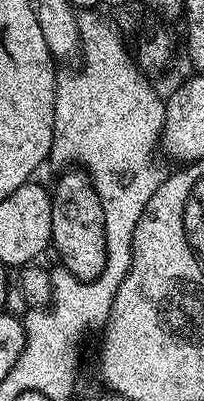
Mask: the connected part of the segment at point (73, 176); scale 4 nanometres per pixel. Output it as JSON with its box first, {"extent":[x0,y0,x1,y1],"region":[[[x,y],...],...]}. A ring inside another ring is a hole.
{"extent":[51,170,107,280],"region":[[[65,170],[57,180],[57,185],[52,185],[51,195],[51,241],[52,247],[57,247],[61,255],[60,267],[66,268],[76,280],[94,280],[99,274],[103,274],[103,266],[107,262],[107,238],[105,237],[105,215],[103,206],[99,202],[99,194],[93,185],[93,179],[84,170]]]}

